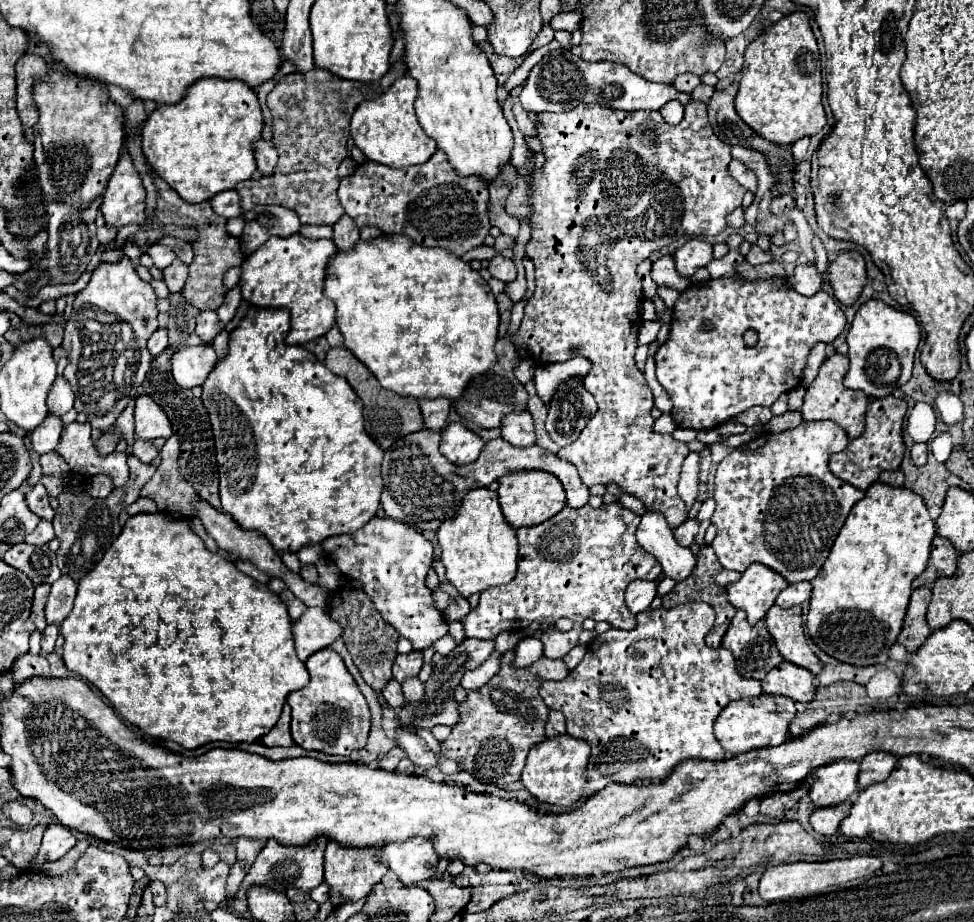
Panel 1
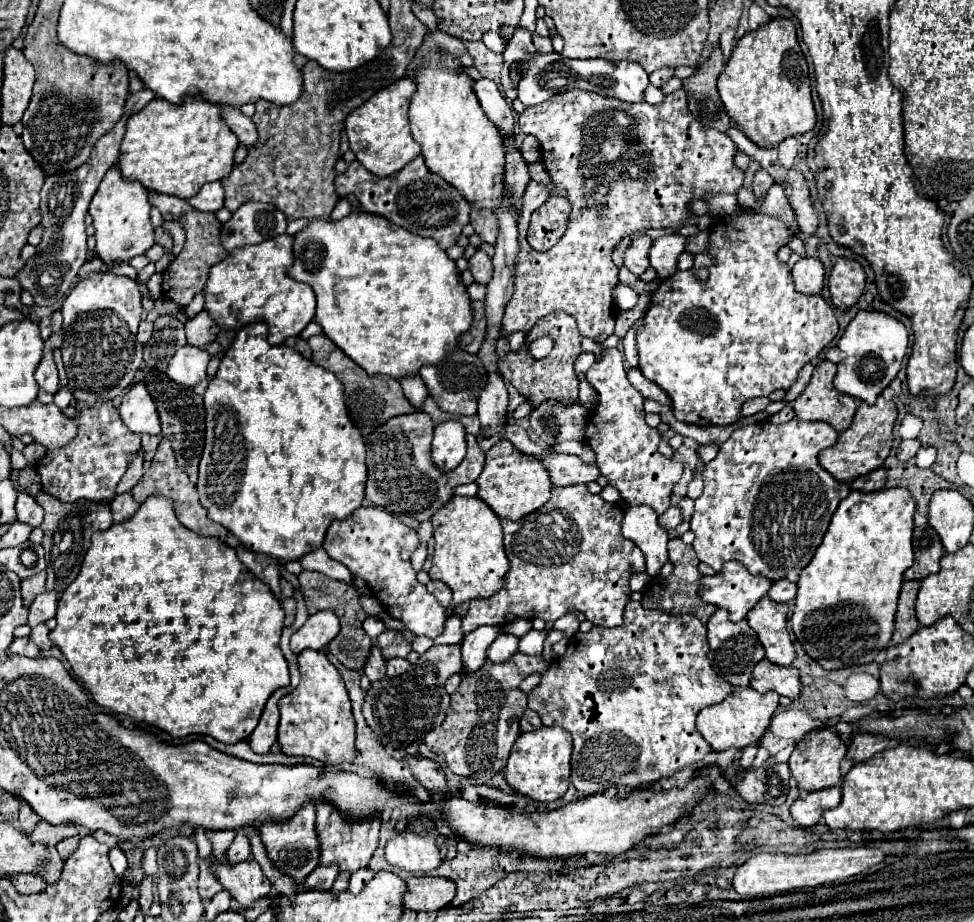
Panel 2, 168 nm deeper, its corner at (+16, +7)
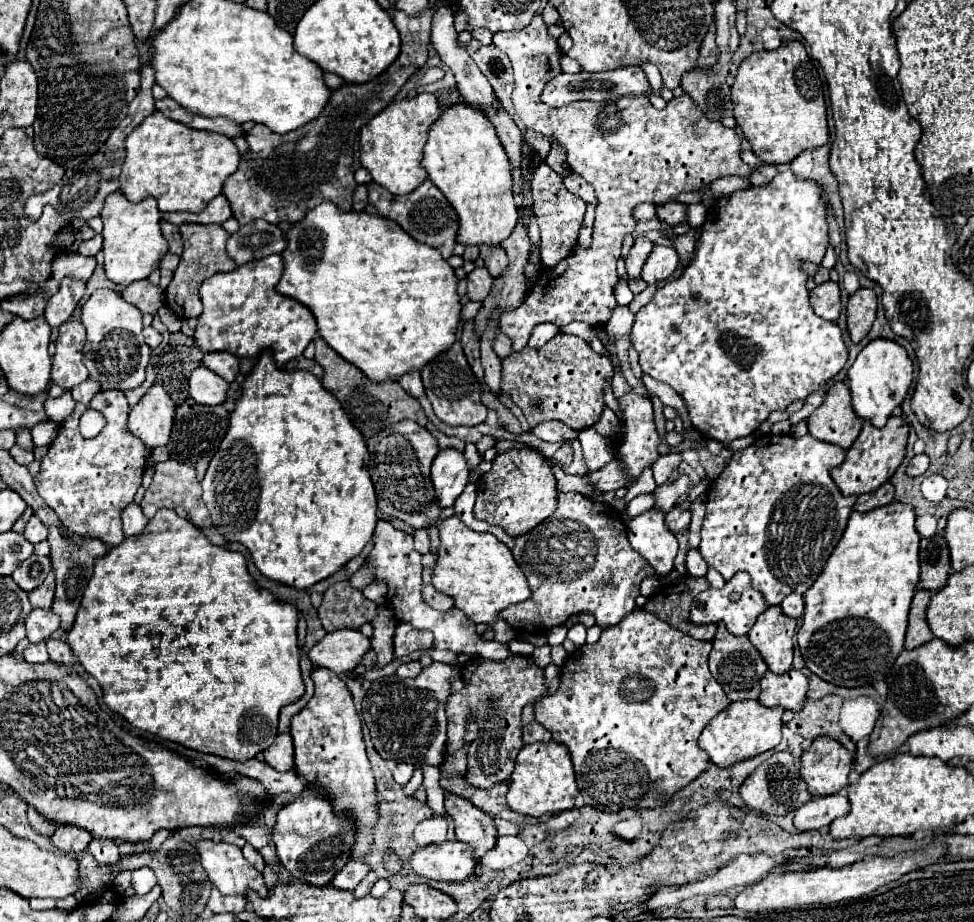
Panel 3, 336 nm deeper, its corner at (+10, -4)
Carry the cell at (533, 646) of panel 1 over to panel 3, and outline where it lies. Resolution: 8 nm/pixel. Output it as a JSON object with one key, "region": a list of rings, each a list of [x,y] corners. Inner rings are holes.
{"region":[[[378,521],[376,533],[374,533],[374,549],[370,557],[366,559],[368,565],[376,569],[376,577],[384,579],[388,585],[388,601],[394,599],[396,593],[396,617],[400,621],[410,623],[416,629],[426,629],[434,633],[434,647],[438,649],[450,649],[456,653],[466,653],[466,655],[480,655],[488,659],[506,659],[510,655],[508,647],[498,641],[486,641],[482,635],[478,635],[474,621],[466,617],[458,607],[452,607],[450,611],[436,611],[430,605],[426,605],[420,597],[420,587],[422,587],[422,555],[414,549],[414,539],[412,535],[394,529],[388,521]]]}

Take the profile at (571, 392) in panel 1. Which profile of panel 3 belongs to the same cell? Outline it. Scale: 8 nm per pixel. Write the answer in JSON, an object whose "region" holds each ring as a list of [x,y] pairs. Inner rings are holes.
{"region":[[[568,443],[562,445],[562,447],[552,455],[550,463],[556,465],[556,467],[566,467],[566,465],[570,465],[570,463],[572,463],[572,447],[570,447]]]}

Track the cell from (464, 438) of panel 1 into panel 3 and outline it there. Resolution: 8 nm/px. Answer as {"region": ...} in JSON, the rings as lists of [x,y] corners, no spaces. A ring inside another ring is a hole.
{"region":[[[442,449],[432,463],[432,483],[438,507],[452,507],[468,483],[470,469],[460,451]]]}

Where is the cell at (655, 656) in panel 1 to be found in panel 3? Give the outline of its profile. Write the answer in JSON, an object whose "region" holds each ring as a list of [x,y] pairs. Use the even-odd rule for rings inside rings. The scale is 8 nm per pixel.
{"region":[[[638,607],[622,623],[606,627],[594,645],[578,647],[564,661],[560,687],[534,705],[534,715],[552,733],[552,741],[570,749],[584,805],[600,811],[622,807],[654,809],[706,769],[710,759],[698,747],[698,737],[710,719],[730,705],[726,693],[708,671],[710,649],[710,641],[692,639]]]}

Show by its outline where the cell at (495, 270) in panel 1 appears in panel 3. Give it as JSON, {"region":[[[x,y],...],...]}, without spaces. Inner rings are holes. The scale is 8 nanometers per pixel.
{"region":[[[480,267],[468,275],[468,293],[466,295],[470,301],[482,303],[486,299],[486,295],[490,293],[490,287],[492,287],[492,277],[486,271],[486,267]]]}

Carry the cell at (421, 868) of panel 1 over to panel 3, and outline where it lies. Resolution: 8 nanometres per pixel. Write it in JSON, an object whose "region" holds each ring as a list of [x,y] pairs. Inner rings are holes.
{"region":[[[444,841],[418,849],[410,865],[422,877],[436,881],[464,881],[476,871],[474,849],[462,841]]]}

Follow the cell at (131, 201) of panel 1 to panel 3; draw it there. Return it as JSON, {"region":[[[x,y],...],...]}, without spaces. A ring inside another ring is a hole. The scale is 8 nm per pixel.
{"region":[[[116,191],[108,195],[100,217],[103,222],[104,271],[110,281],[128,287],[134,281],[146,279],[160,267],[162,257],[168,253],[168,243],[160,231],[160,209],[152,197],[142,203],[130,203],[120,191]]]}

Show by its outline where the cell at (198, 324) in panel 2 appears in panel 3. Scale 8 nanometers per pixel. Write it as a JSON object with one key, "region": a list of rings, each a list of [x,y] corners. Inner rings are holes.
{"region":[[[226,351],[204,353],[204,363],[202,365],[212,369],[214,373],[218,373],[228,383],[232,383],[236,379],[236,375],[240,373],[240,359],[232,353],[226,353]]]}

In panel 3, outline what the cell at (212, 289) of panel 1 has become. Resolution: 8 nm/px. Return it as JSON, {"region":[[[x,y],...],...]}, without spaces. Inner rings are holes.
{"region":[[[186,223],[186,225],[180,227],[180,233],[182,233],[182,239],[184,239],[184,253],[180,255],[180,265],[174,271],[172,283],[166,289],[166,307],[172,309],[180,319],[190,319],[190,317],[198,317],[200,311],[202,311],[202,301],[200,301],[200,295],[198,295],[200,285],[216,273],[234,271],[236,263],[226,253],[228,233],[220,225]]]}

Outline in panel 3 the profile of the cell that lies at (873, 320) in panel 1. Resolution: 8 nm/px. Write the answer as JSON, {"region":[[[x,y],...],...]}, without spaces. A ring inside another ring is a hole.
{"region":[[[874,339],[868,343],[862,353],[856,357],[854,365],[850,367],[848,381],[852,391],[852,407],[860,419],[868,419],[874,427],[884,427],[888,417],[896,407],[902,405],[906,399],[910,385],[912,385],[914,369],[908,353],[894,341]]]}

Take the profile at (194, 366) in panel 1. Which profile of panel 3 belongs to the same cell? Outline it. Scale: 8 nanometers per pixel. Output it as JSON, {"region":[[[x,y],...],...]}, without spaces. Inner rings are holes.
{"region":[[[200,365],[200,367],[196,367],[196,371],[190,377],[188,393],[200,405],[220,405],[226,401],[228,387],[230,385],[220,375],[206,369],[204,365]]]}

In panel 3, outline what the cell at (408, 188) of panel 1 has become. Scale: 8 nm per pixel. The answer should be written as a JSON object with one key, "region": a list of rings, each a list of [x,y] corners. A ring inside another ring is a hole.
{"region":[[[426,179],[410,195],[392,195],[384,187],[380,187],[376,183],[368,183],[368,199],[378,209],[380,215],[396,221],[416,241],[438,249],[444,259],[452,257],[452,249],[456,245],[456,231],[458,231],[458,215],[452,211],[450,203],[442,195],[442,191],[438,191],[438,187],[434,187],[432,181]]]}

